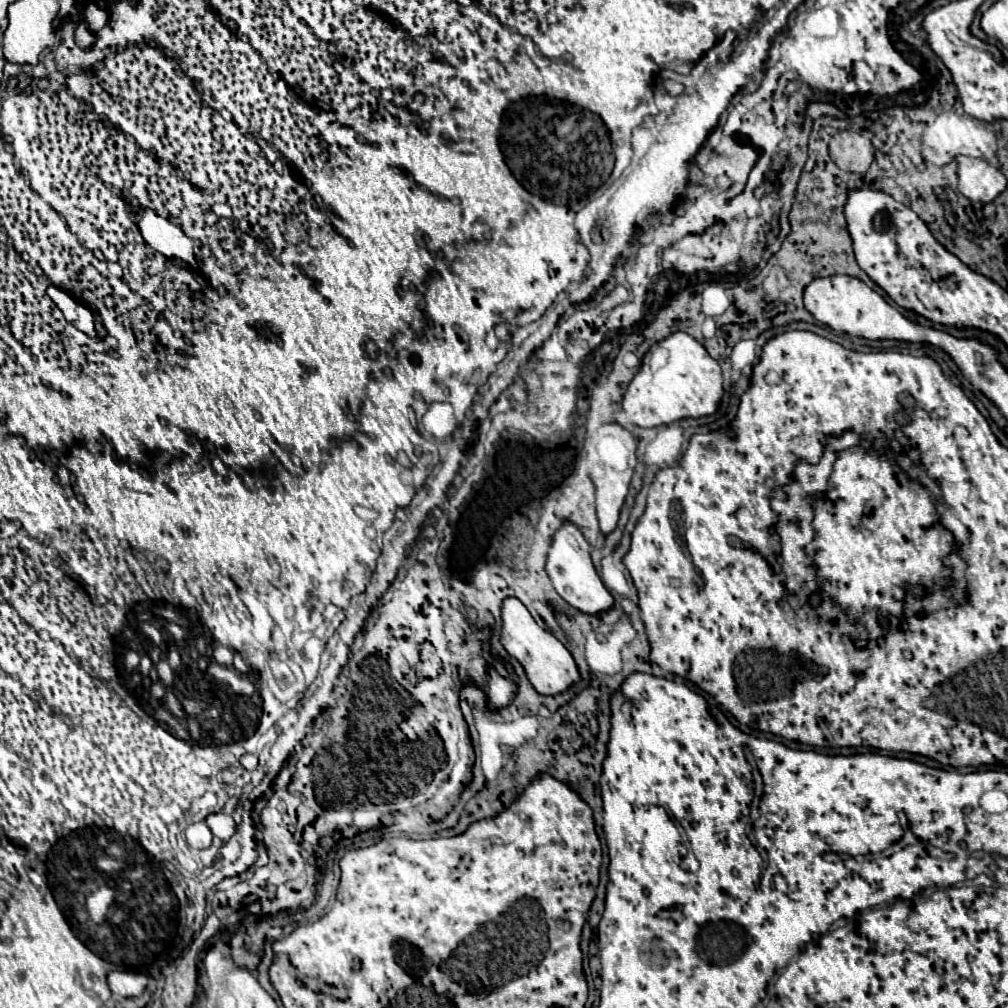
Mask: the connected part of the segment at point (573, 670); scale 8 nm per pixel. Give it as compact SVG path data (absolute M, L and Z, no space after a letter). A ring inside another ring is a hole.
M507 596L501 604L501 644L507 650L509 656L513 656L525 670L527 680L531 682L531 686L537 690L537 694L543 696L551 696L551 694L559 694L563 692L567 686L571 686L573 682L579 680L579 670L577 664L573 660L573 656L569 654L569 650L545 628L541 628L533 616L529 614L529 610L525 608L525 604L515 598L515 596Z

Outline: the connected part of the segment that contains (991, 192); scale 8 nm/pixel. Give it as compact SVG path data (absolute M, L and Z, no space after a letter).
M957 156L957 188L963 196L967 196L973 202L989 202L995 200L1007 186L1005 176L999 168L987 164L983 158L969 158L969 156Z

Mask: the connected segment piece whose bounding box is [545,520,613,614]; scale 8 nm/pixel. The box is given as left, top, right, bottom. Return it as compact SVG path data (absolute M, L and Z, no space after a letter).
M565 520L551 538L545 570L553 582L553 588L569 606L573 606L585 614L597 614L597 612L603 612L613 606L613 596L601 582L601 578L591 562L589 552L591 552L591 546L585 540L585 536L581 534L581 530L571 520Z

